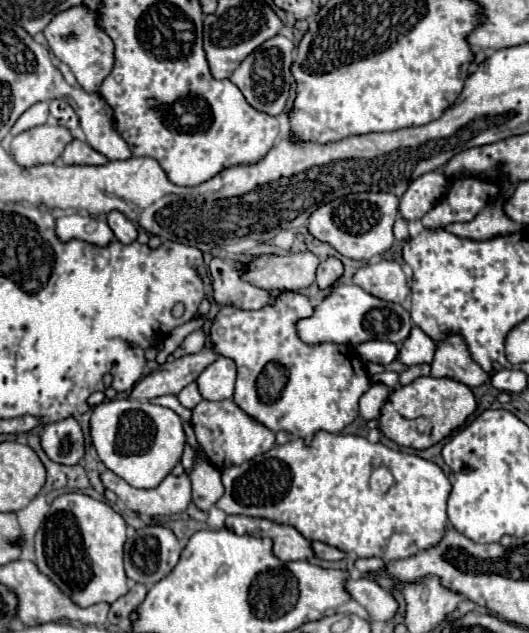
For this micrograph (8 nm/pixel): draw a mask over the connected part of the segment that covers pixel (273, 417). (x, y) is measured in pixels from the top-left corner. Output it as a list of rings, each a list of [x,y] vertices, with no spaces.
[[[284,291],[270,305],[264,305],[258,311],[240,311],[236,307],[220,307],[218,315],[212,319],[212,325],[210,325],[212,349],[222,357],[230,357],[238,367],[236,389],[234,389],[232,399],[254,421],[262,423],[272,433],[288,431],[294,437],[300,437],[304,441],[312,441],[312,437],[318,431],[340,433],[348,423],[352,423],[358,417],[358,399],[370,387],[370,377],[364,365],[360,363],[354,347],[350,345],[342,347],[336,343],[320,343],[320,345],[310,347],[300,341],[296,333],[296,321],[310,313],[312,313],[312,305],[308,303],[304,295]]]

